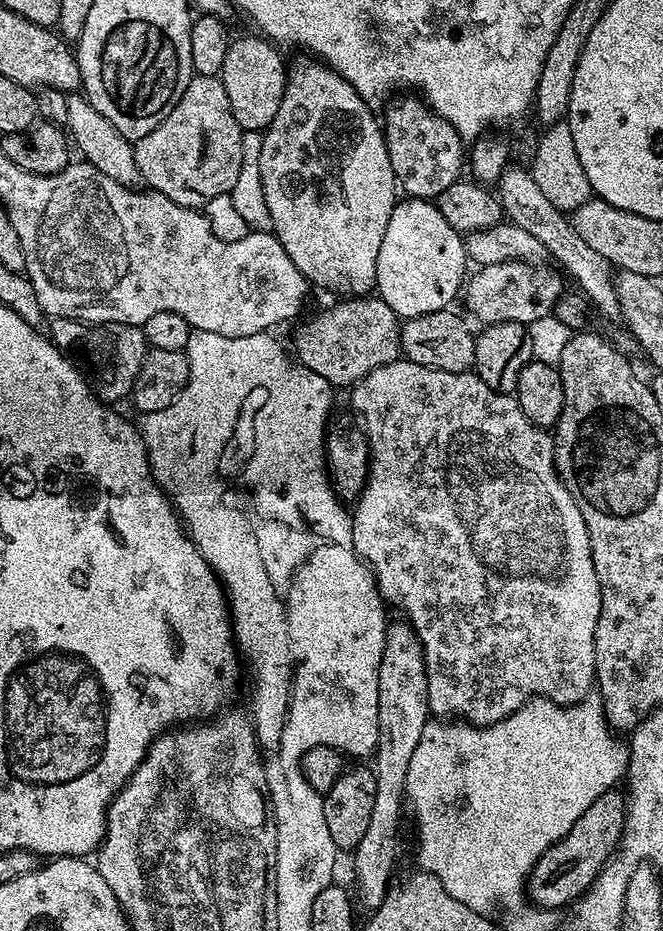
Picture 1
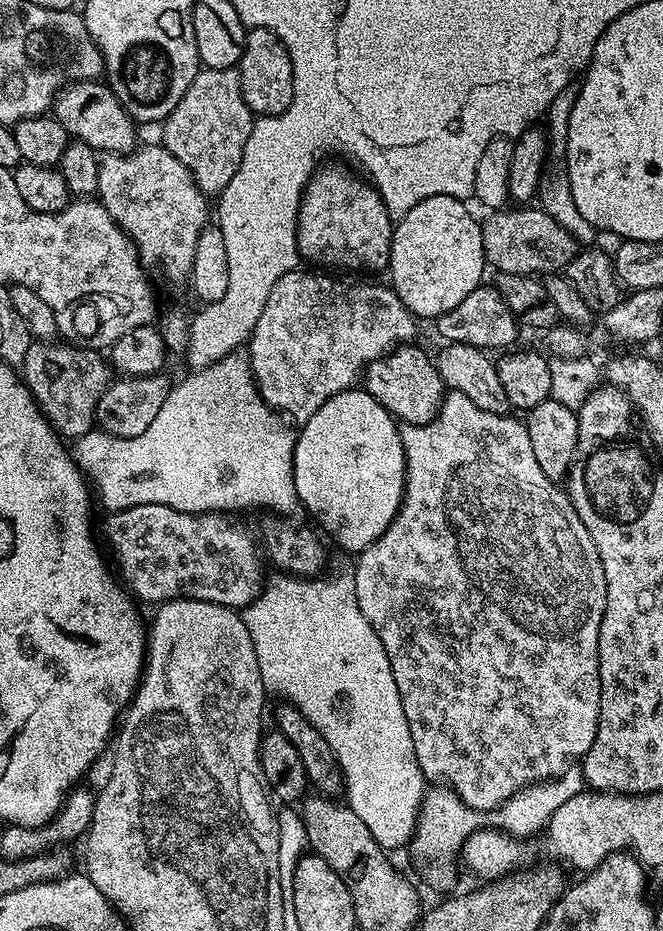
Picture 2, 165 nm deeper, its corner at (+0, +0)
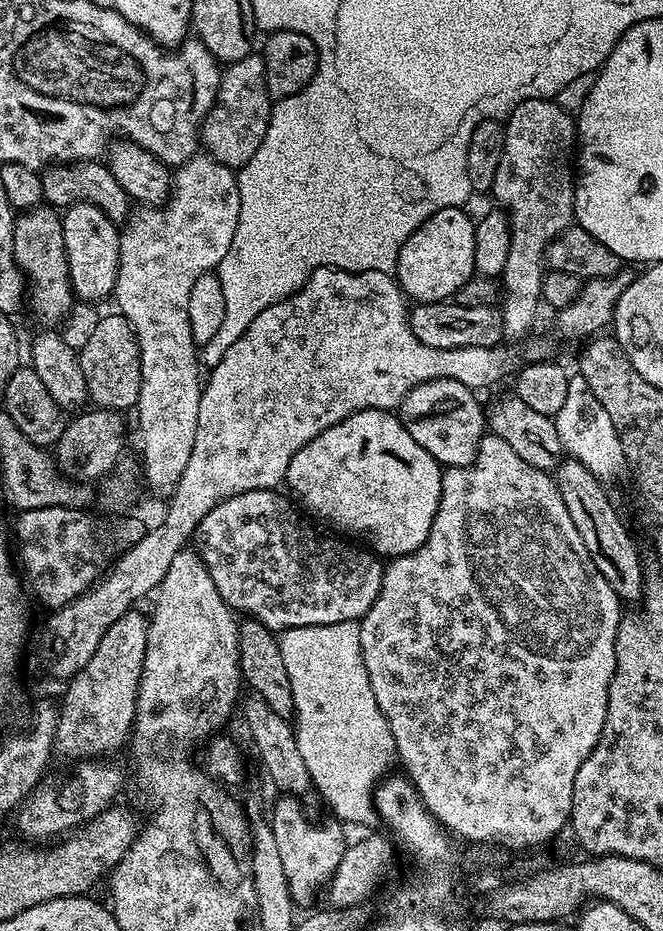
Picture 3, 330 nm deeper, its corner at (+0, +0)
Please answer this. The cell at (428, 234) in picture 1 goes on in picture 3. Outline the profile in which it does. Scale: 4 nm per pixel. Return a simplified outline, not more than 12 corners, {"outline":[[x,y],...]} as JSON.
{"outline":[[443,208],[394,271],[409,301],[439,304],[473,279],[473,217]]}

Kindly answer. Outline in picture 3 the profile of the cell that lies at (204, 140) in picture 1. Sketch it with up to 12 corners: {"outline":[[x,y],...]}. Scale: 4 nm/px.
{"outline":[[263,55],[227,65],[202,144],[233,170],[254,158],[273,103]]}

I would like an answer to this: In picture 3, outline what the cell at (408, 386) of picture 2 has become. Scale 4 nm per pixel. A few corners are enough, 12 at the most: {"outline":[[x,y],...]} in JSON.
{"outline":[[431,380],[400,403],[404,428],[444,468],[486,434],[479,395]]}

